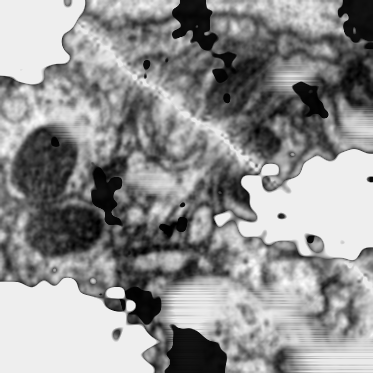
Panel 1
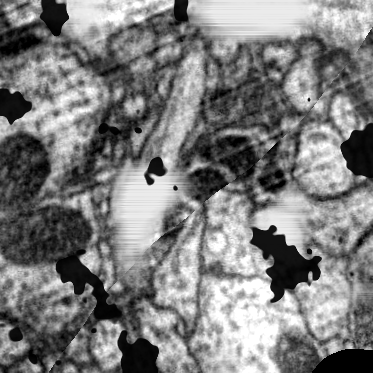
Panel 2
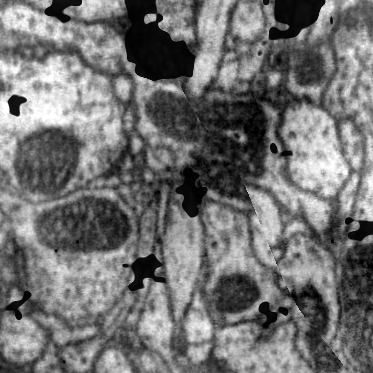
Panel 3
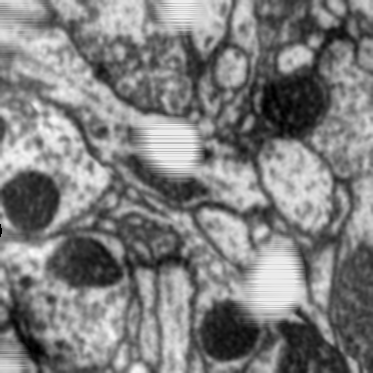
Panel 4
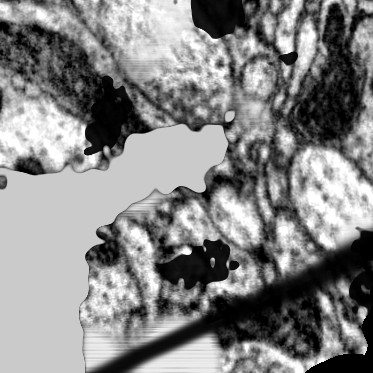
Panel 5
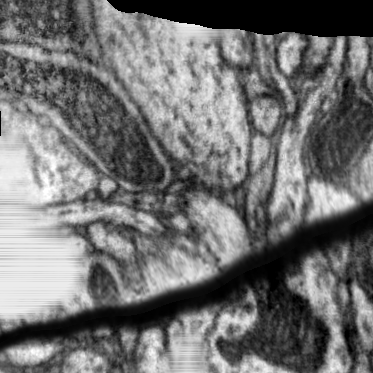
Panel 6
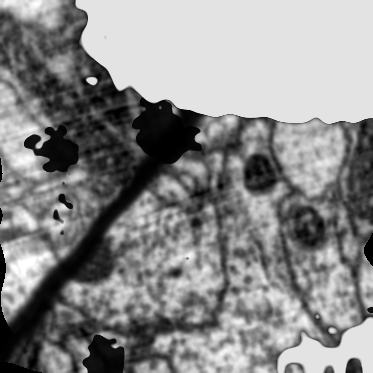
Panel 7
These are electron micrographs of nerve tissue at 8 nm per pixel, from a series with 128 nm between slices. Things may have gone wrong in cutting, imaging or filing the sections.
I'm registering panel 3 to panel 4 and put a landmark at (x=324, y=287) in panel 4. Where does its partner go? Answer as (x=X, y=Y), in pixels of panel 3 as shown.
(x=334, y=247)

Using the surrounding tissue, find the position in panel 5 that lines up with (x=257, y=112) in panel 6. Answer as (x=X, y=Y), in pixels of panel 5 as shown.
(x=251, y=84)

